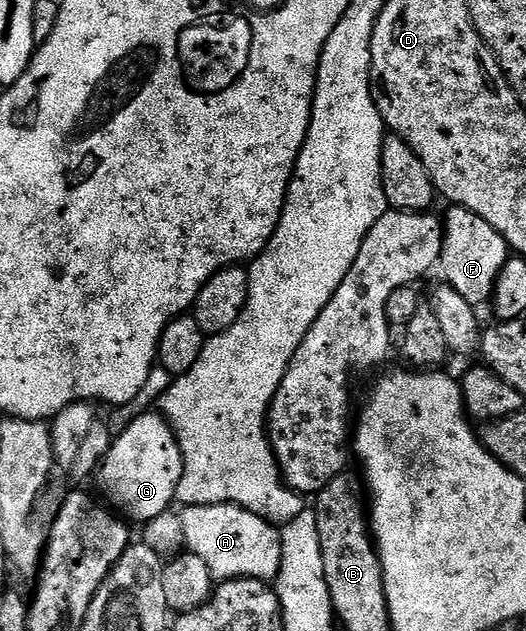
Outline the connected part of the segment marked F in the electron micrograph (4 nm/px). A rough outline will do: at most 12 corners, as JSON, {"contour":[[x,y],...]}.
{"contour":[[450,206],[439,267],[477,307],[509,256],[481,216]]}

